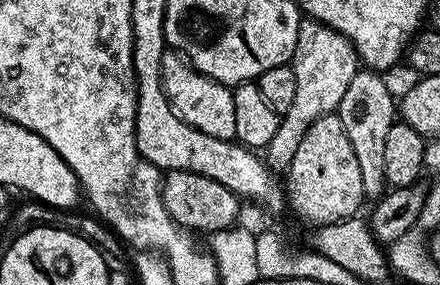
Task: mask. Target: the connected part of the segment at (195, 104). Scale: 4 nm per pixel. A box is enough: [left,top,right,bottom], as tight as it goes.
[160,49,235,141]

